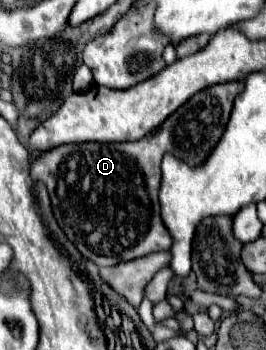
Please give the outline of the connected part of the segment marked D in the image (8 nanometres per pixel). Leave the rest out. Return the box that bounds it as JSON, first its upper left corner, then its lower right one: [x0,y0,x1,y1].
[31,80,243,266]

